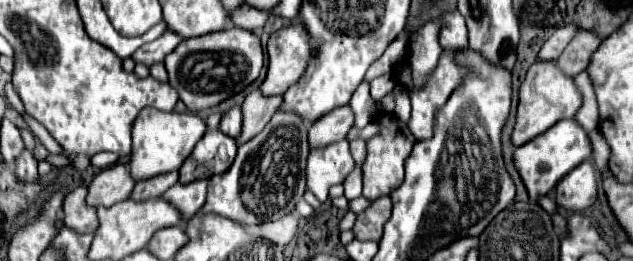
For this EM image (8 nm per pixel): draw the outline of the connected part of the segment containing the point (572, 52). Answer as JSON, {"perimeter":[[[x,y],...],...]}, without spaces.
{"perimeter":[[[579,31],[573,41],[567,45],[567,49],[559,55],[557,63],[559,67],[569,75],[569,77],[575,77],[577,73],[585,71],[589,61],[591,61],[591,55],[599,49],[599,45],[603,43],[603,39],[591,31]]]}

